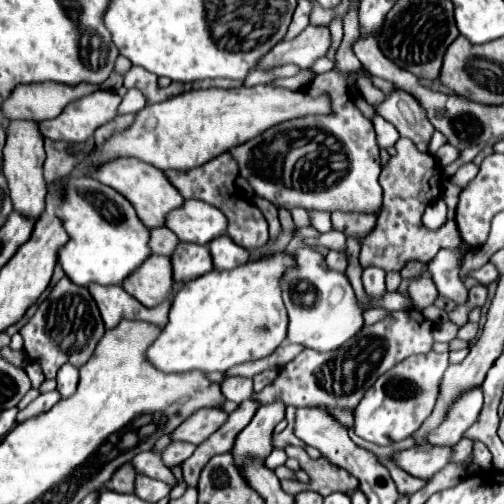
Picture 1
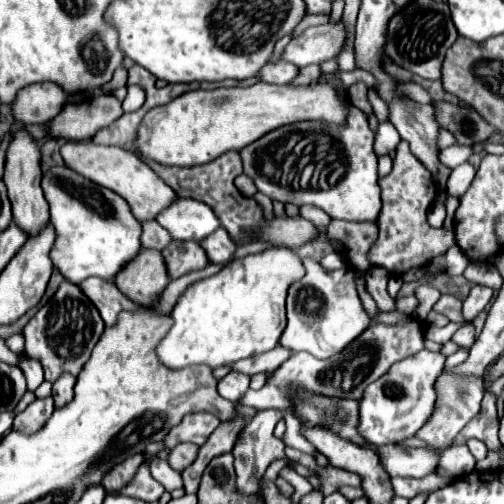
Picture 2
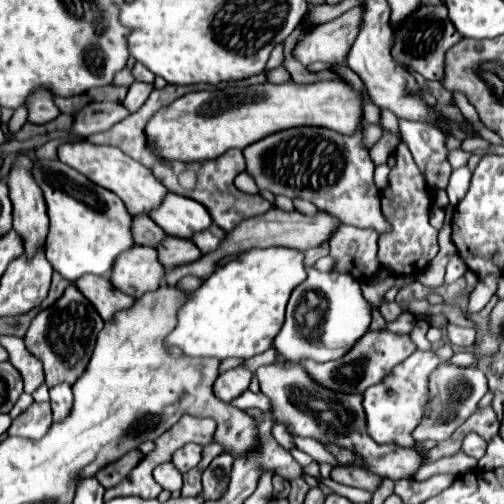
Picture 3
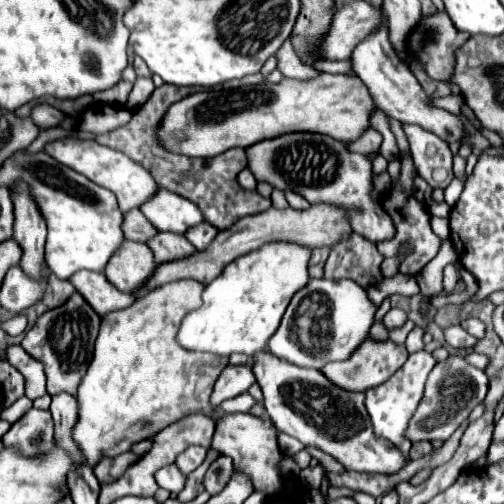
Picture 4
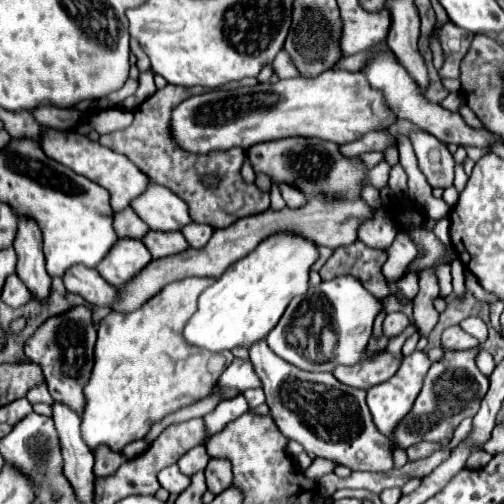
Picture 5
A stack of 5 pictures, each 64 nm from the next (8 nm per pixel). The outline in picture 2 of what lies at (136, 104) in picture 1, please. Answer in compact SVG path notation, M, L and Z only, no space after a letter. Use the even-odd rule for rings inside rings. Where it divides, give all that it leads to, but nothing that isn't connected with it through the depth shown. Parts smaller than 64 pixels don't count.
M128 86L128 96L122 102L124 112L134 112L144 104L144 90L140 86Z

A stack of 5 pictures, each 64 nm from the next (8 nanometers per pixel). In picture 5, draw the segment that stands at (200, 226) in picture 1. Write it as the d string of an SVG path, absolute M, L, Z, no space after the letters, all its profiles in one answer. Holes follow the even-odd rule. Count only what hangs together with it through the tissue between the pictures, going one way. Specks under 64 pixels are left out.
M150 184L148 192L132 202L132 208L152 230L174 232L194 222L188 212L188 204L160 184Z

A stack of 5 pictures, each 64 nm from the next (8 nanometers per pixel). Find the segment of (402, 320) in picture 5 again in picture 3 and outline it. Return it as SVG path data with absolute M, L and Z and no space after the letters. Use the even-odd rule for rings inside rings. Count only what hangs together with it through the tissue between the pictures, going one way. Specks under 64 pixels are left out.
M386 300L380 302L380 308L378 308L378 310L382 312L382 316L384 316L386 320L394 320L394 318L402 312L402 308L400 308L396 302L386 302Z

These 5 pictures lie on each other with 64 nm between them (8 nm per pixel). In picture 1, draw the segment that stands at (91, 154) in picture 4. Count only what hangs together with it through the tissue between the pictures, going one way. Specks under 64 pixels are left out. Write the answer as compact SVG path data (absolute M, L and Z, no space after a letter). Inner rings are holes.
M116 160L114 164L106 164L104 168L100 168L100 172L96 172L96 176L92 176L92 178L100 180L106 186L112 186L114 190L120 190L122 196L126 196L132 202L140 220L148 228L166 226L166 216L184 204L182 194L170 184L168 176L164 172L152 168L152 164L144 164L140 160Z

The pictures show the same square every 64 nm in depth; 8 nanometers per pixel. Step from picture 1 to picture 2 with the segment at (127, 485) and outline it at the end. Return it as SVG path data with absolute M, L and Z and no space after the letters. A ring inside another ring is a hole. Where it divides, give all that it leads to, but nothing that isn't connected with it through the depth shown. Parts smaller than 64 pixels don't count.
M142 454L130 456L128 460L124 460L124 464L118 464L116 468L112 468L112 472L108 472L108 476L104 476L104 484L102 484L104 490L106 492L122 490L126 484L130 484L130 480L138 472L140 464L142 464Z

